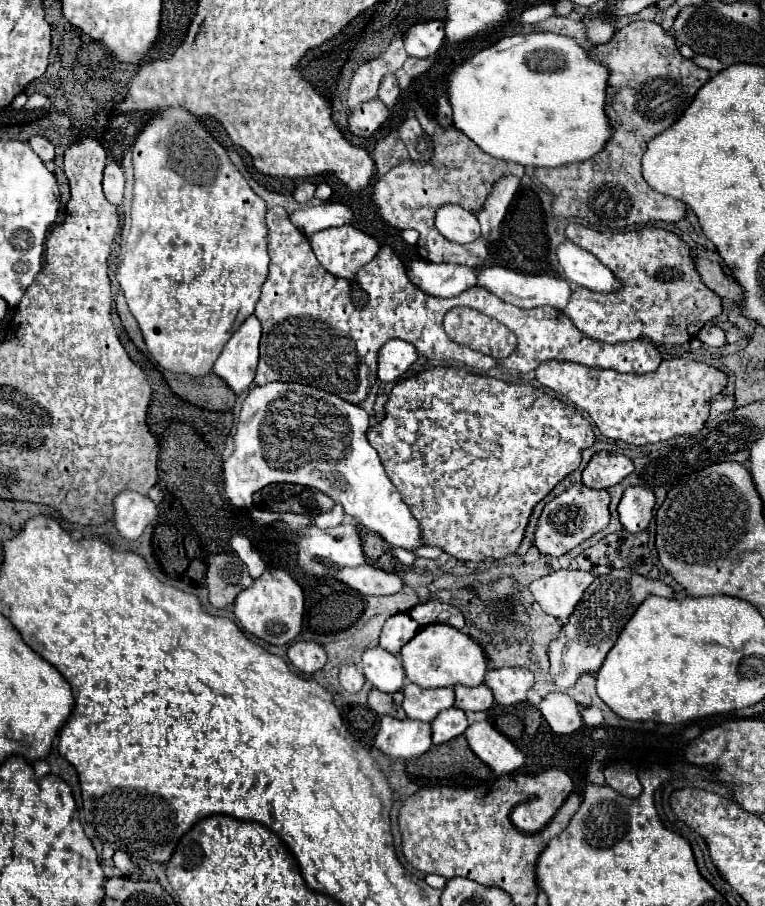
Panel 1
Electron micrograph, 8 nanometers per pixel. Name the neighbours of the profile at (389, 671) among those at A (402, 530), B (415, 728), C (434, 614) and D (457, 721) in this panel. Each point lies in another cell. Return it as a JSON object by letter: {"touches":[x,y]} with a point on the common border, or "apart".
{"A":"apart","B":"apart","C":"apart","D":"apart"}

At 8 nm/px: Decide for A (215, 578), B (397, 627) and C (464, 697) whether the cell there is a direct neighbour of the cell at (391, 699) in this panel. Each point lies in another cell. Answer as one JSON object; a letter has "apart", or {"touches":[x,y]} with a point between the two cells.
{"A":"apart","B":"apart","C":"apart"}

